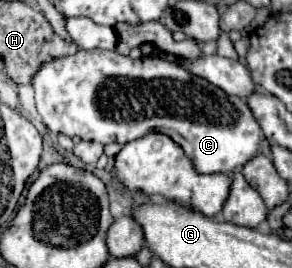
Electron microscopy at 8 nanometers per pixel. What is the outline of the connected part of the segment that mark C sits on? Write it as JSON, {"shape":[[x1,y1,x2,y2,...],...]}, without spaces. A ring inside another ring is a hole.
{"shape":[[80,49,74,55,42,63,32,77,32,87,36,91,36,109,40,119,54,135,64,133,68,137,80,137,102,145,124,145,148,135,150,131,166,133,186,151,198,173,234,173,258,153,262,129,254,121,244,99,228,95,206,79,186,73,186,69,178,63,170,63,156,55,134,61,116,51]]}

